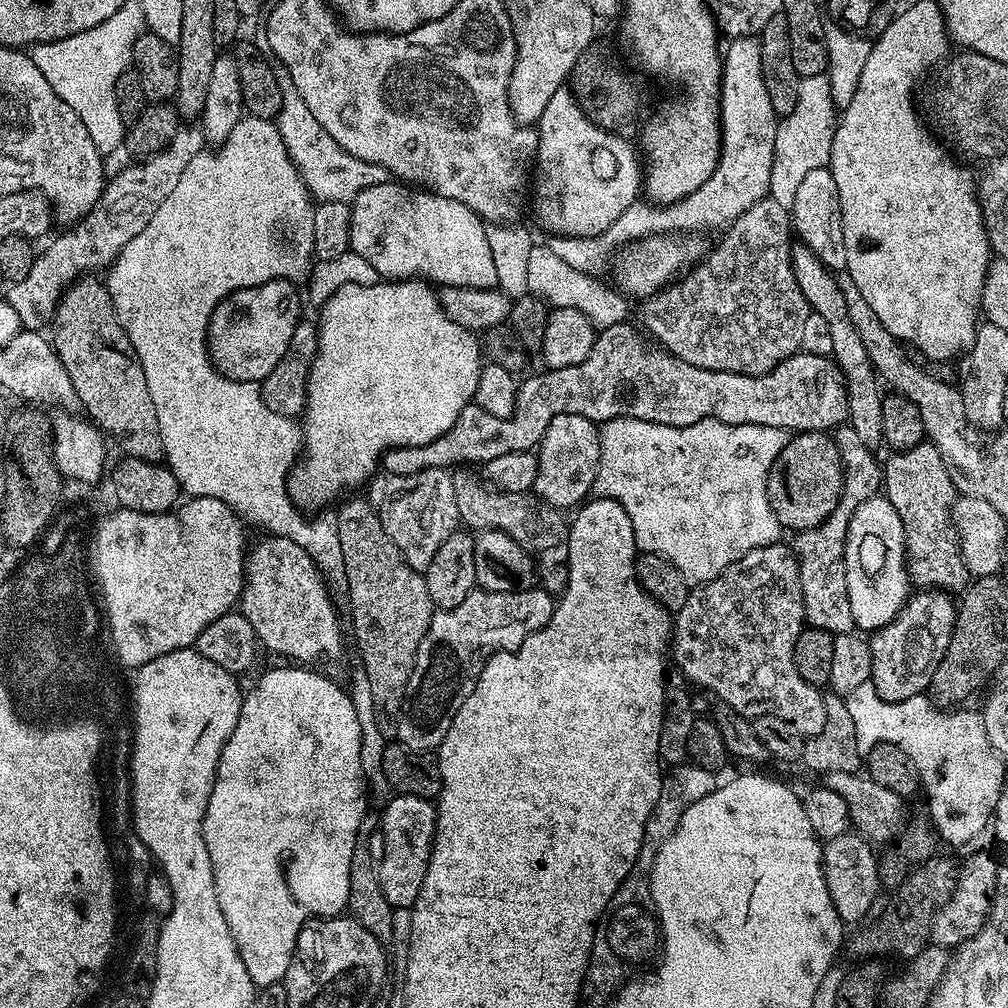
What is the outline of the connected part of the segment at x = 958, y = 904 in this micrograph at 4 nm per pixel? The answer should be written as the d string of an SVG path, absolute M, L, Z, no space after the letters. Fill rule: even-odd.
M976 852L968 861L961 863L956 877L956 889L952 896L932 920L931 943L938 948L959 949L961 944L972 940L988 923L992 911L992 901L996 895L996 879L1000 873L1000 864L988 852Z

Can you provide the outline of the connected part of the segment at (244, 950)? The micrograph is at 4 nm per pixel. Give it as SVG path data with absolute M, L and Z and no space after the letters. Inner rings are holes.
M288 666L292 668L272 668L264 672L256 680L252 689L243 693L238 714L238 726L234 726L234 734L226 742L220 755L216 781L210 790L210 800L206 802L202 834L206 842L206 850L210 850L210 862L214 870L214 886L218 894L218 904L222 906L222 914L226 918L226 926L230 926L230 934L240 951L242 962L257 984L278 984L283 981L286 970L290 966L292 951L301 928L309 920L331 918L341 915L348 907L350 894L350 858L354 851L355 836L365 823L364 811L369 811L370 803L366 791L366 783L360 761L362 746L362 730L359 729L358 715L349 693L339 688L332 680L312 672L308 666Z

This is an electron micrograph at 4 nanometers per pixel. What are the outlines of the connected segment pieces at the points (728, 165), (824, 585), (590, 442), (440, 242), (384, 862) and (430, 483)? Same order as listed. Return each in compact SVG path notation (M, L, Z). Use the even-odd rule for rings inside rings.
M738 36L723 49L720 73L720 161L714 174L698 190L677 204L657 206L637 202L606 230L603 236L552 236L550 247L566 266L593 274L603 273L608 258L608 244L619 240L639 242L650 236L665 234L696 234L699 228L720 228L732 223L754 202L768 196L770 174L774 162L774 138L778 117L766 94L762 78L762 54L756 36ZM688 232L688 233L684 233Z
M850 426L835 429L834 439L840 456L844 459L844 493L830 518L822 522L819 528L811 528L805 532L795 533L794 551L800 562L802 578L802 598L804 599L804 618L813 628L821 628L833 634L850 632L856 628L854 613L850 611L850 594L846 594L846 534L850 518L854 518L854 510L866 498L877 495L882 488L882 464L873 449L862 442Z
M558 414L550 418L550 426L546 426L535 453L538 458L535 495L561 510L575 509L589 499L600 469L600 428L597 421L582 414Z
M403 182L370 186L350 205L351 251L366 258L382 278L416 277L436 286L496 287L498 273L490 252L490 232L470 206Z
M393 795L382 809L384 817L378 826L378 836L384 839L384 853L378 856L382 894L392 903L393 908L411 908L418 898L418 890L422 890L422 882L426 878L428 863L432 857L432 840L436 837L436 804L421 796Z
M431 468L409 476L393 476L387 482L388 497L378 504L382 526L386 526L386 534L394 538L394 546L398 546L411 568L428 568L434 554L438 554L438 546L442 546L460 524L452 472L446 468Z

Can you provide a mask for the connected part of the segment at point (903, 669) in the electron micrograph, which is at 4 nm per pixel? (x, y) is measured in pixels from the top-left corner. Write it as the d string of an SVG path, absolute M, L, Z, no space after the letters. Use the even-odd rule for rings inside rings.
M916 590L890 623L871 633L868 640L872 655L870 682L883 700L902 702L931 689L934 670L938 670L938 662L942 662L946 646L950 646L957 607L957 601L943 590Z

